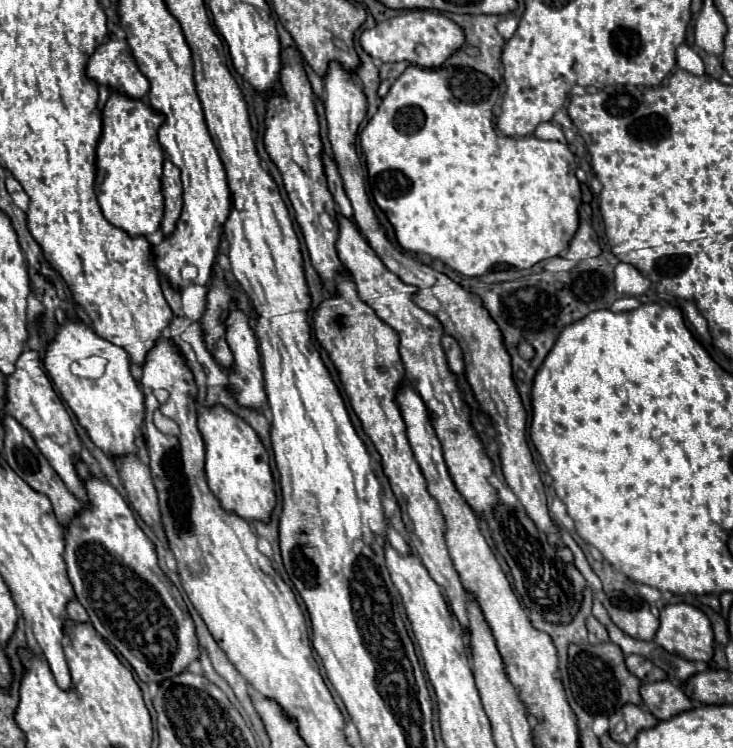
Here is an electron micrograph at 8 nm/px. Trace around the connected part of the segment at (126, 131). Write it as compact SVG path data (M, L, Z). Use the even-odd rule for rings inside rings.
M112 91L102 109L102 119L104 129L96 149L96 195L102 213L112 225L132 237L150 235L160 229L164 215L160 185L164 151L158 143L158 129L166 117L140 99L130 99L120 91Z

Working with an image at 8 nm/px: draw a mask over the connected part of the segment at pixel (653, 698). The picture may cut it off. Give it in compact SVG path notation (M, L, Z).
M668 679L656 681L656 683L644 683L640 687L640 695L644 699L644 705L656 719L670 719L676 713L688 711L690 699Z

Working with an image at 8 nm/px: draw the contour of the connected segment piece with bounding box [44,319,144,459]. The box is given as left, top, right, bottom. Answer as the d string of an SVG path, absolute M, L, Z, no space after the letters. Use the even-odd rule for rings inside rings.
M70 321L66 325L58 327L58 335L52 341L52 345L46 351L44 367L48 375L52 377L54 385L58 387L62 399L68 403L68 407L74 411L78 423L86 429L88 437L96 447L100 447L106 455L114 459L122 459L126 455L138 455L136 441L142 439L142 427L144 427L144 395L140 385L130 373L130 357L128 353L98 337L90 327L86 327L80 321ZM92 355L100 355L108 359L106 371L100 379L80 379L70 371L72 359L86 359Z

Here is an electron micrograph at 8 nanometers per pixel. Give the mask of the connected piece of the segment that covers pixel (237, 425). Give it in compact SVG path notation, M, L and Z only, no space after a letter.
M214 407L208 413L198 415L198 429L206 445L206 479L210 491L216 495L224 511L236 513L246 521L268 523L276 507L274 477L270 471L270 457L264 449L260 437L250 425L240 417L226 411L224 407Z

